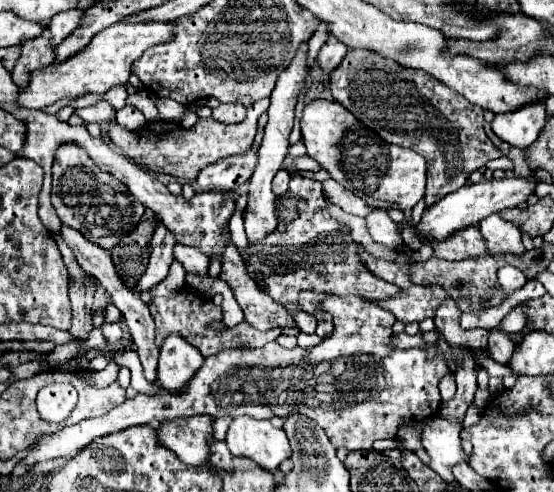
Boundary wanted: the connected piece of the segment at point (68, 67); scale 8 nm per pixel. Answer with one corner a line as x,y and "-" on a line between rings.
156,20
154,22
116,22
114,26
108,26
90,42
90,46
86,46
86,50
80,50
78,54
74,54
72,58
68,58
66,62
58,66
46,66
42,70
36,70
30,76
30,86
22,90
18,98
20,106
42,110
44,106
54,104
56,100
64,96
76,98
90,92
104,94
112,86
126,84
132,62
138,60
146,48
172,42
174,26
176,26
174,20
172,22
156,22

